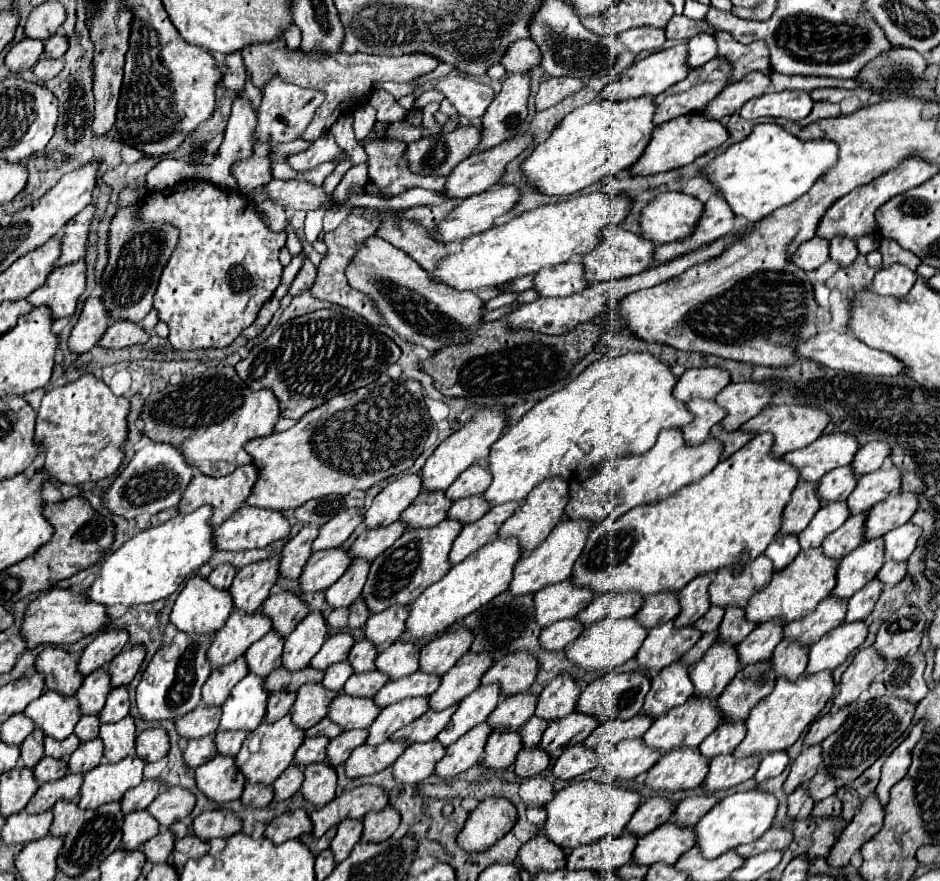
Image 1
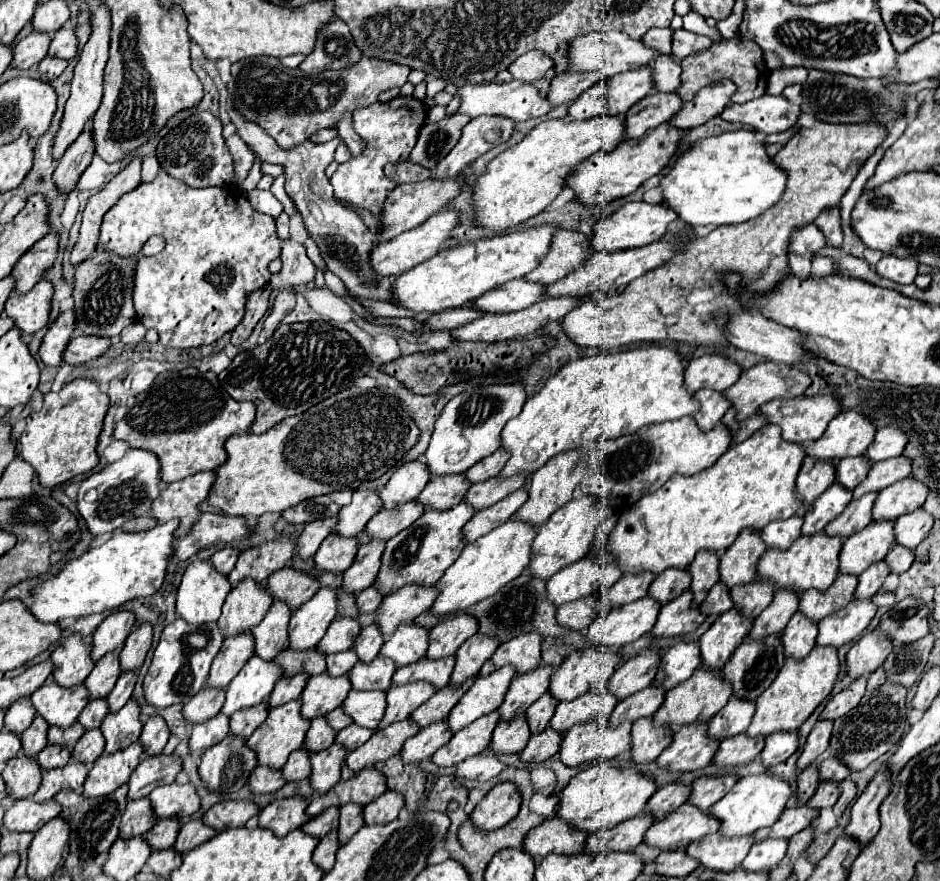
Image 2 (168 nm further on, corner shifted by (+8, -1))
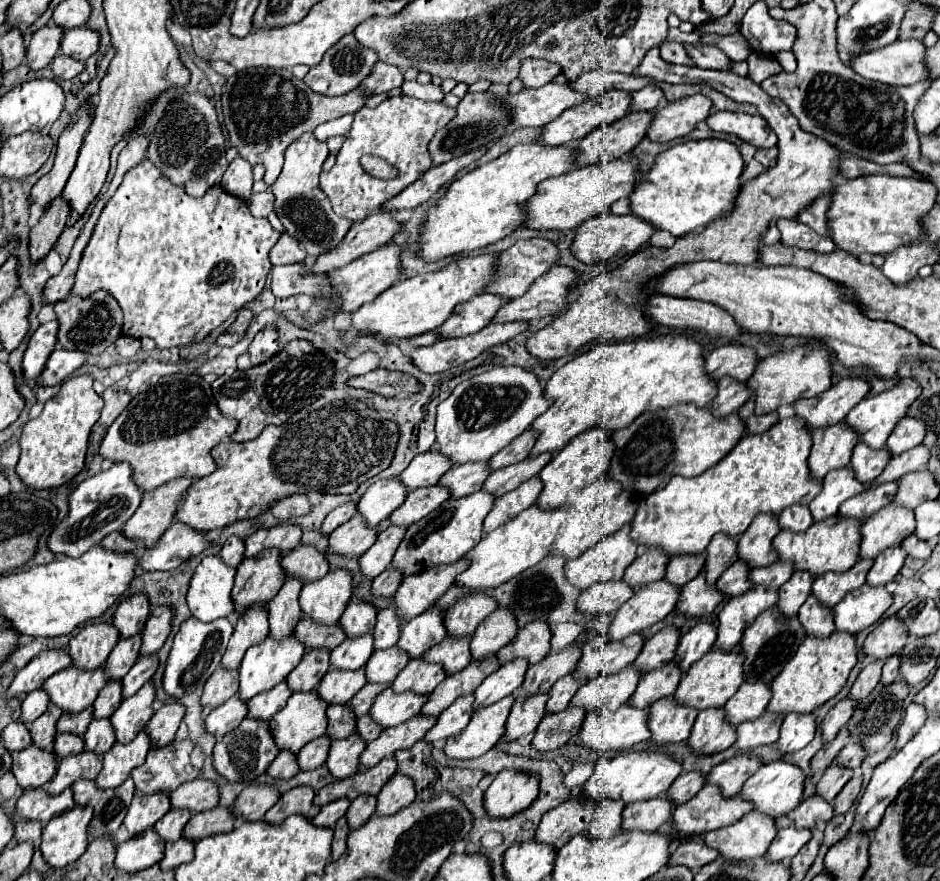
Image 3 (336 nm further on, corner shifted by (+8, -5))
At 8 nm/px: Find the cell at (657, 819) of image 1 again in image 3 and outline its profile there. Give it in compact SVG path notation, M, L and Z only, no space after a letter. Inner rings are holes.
M687 772L687 774L679 774L677 780L671 784L671 788L667 790L667 798L679 806L689 802L701 788L705 786L705 776L701 776L699 772Z

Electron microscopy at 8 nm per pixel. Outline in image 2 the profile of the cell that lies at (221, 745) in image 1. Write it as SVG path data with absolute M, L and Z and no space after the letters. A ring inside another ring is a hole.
M269 700L261 702L261 706L251 706L249 710L237 710L237 714L231 716L231 734L249 738L249 734L253 734L253 730L259 728L267 716L269 716Z

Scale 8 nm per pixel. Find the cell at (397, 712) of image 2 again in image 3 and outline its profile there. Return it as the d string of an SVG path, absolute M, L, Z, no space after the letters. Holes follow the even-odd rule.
M421 658L411 660L401 674L395 678L395 682L391 684L395 694L403 694L403 692L415 692L415 694L423 694L429 696L435 686L445 680L445 670L437 664L427 664L421 662Z

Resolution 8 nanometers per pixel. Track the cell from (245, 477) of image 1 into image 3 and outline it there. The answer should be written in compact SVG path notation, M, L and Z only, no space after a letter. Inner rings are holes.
M177 478L175 482L167 482L165 486L145 492L141 506L129 518L123 532L129 538L141 540L145 548L157 544L163 532L171 526L173 514L177 514L181 498L185 496L185 490L189 490L193 482L195 482L193 478Z

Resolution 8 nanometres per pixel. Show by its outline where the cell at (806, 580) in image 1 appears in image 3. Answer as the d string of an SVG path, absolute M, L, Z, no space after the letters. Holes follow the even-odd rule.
M827 518L825 522L813 524L809 530L801 534L789 534L787 530L779 532L773 538L773 548L779 554L779 560L793 562L795 570L807 570L813 578L819 578L827 572L847 572L859 558L857 558L857 534L859 522L849 518Z

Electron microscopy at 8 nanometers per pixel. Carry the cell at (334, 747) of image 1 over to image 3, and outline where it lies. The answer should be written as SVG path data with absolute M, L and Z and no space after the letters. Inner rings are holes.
M365 714L363 718L359 718L357 720L357 730L355 730L355 734L361 734L361 738L365 740L365 742L371 742L371 740L375 740L379 734L381 734L381 726L375 726L375 722Z

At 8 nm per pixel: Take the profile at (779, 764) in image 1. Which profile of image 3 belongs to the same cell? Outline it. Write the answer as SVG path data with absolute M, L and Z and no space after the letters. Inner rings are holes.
M789 714L781 724L781 736L777 748L783 754L797 752L805 748L815 736L815 718L813 714Z

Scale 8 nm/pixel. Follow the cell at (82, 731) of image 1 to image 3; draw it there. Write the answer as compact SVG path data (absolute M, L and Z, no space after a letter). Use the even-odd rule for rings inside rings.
M107 682L97 700L93 702L93 718L109 718L121 704L121 682Z

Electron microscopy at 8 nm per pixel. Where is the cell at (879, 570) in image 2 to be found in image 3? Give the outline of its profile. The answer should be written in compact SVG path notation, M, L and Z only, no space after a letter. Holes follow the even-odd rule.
M901 548L897 550L885 550L885 554L879 554L867 574L869 586L887 586L893 582L897 572L901 570L905 562L905 554L901 554Z

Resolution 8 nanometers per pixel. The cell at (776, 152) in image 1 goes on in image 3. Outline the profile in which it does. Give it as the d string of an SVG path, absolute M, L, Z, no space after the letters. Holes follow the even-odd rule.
M707 138L675 144L661 152L651 172L635 182L635 190L629 196L633 204L631 212L677 238L697 232L733 212L741 190L743 168L741 152L729 140Z

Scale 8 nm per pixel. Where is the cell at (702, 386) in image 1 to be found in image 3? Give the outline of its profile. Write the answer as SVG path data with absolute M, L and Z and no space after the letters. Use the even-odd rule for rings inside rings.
M727 344L715 348L705 358L705 374L713 380L721 380L723 376L735 378L737 382L747 382L757 366L755 350L743 344Z

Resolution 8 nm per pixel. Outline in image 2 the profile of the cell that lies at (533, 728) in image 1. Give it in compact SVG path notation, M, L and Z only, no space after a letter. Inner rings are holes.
M547 692L545 696L541 696L537 702L533 702L527 708L527 722L531 726L531 732L537 732L537 730L543 730L549 726L549 720L551 720L557 704L559 702Z

